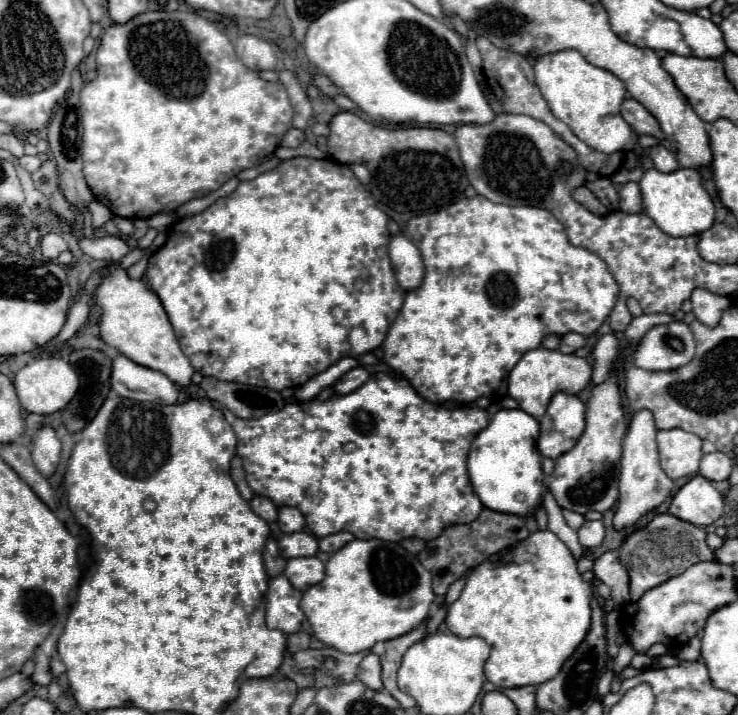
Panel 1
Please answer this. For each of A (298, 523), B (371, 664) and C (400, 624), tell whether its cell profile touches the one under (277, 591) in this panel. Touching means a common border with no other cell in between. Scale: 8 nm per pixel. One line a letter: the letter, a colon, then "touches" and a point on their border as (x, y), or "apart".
A: apart
B: apart
C: touches (301, 608)

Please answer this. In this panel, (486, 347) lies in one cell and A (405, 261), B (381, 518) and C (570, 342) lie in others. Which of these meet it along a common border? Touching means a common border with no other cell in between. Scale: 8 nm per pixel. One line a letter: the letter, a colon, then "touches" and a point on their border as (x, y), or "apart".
A: touches (420, 256)
B: touches (419, 394)
C: touches (573, 332)

